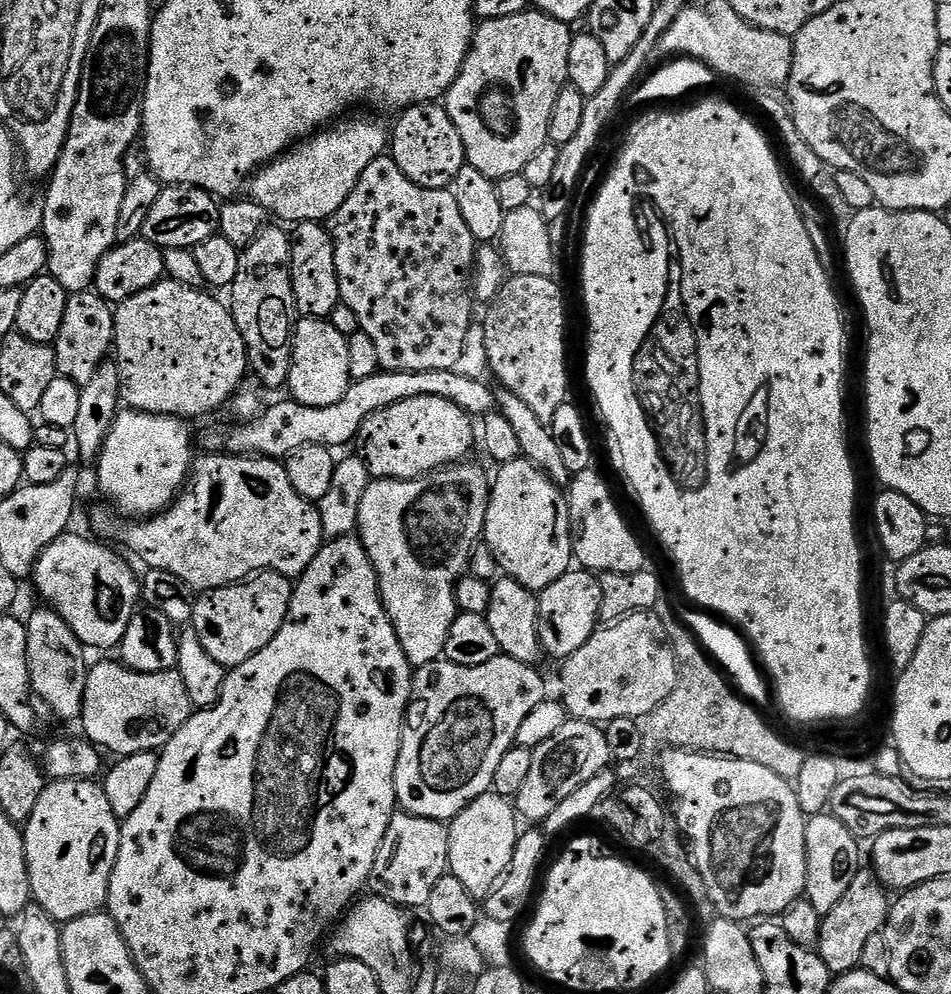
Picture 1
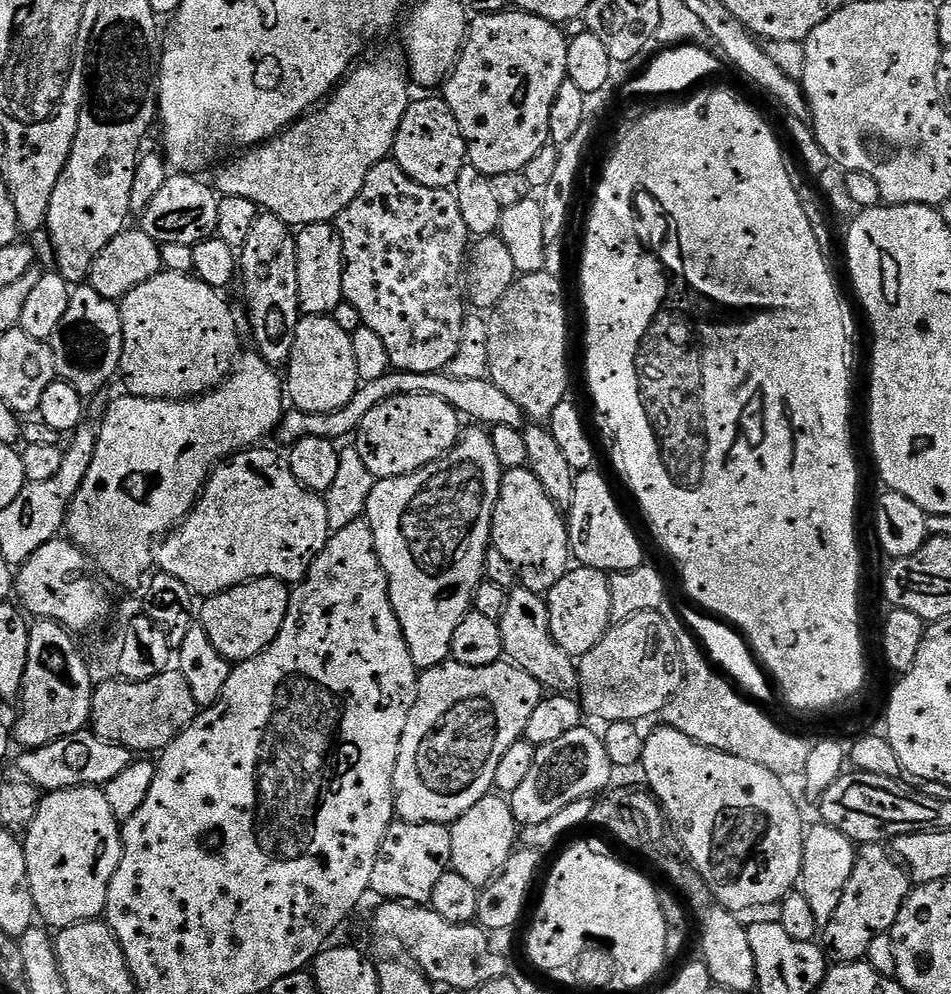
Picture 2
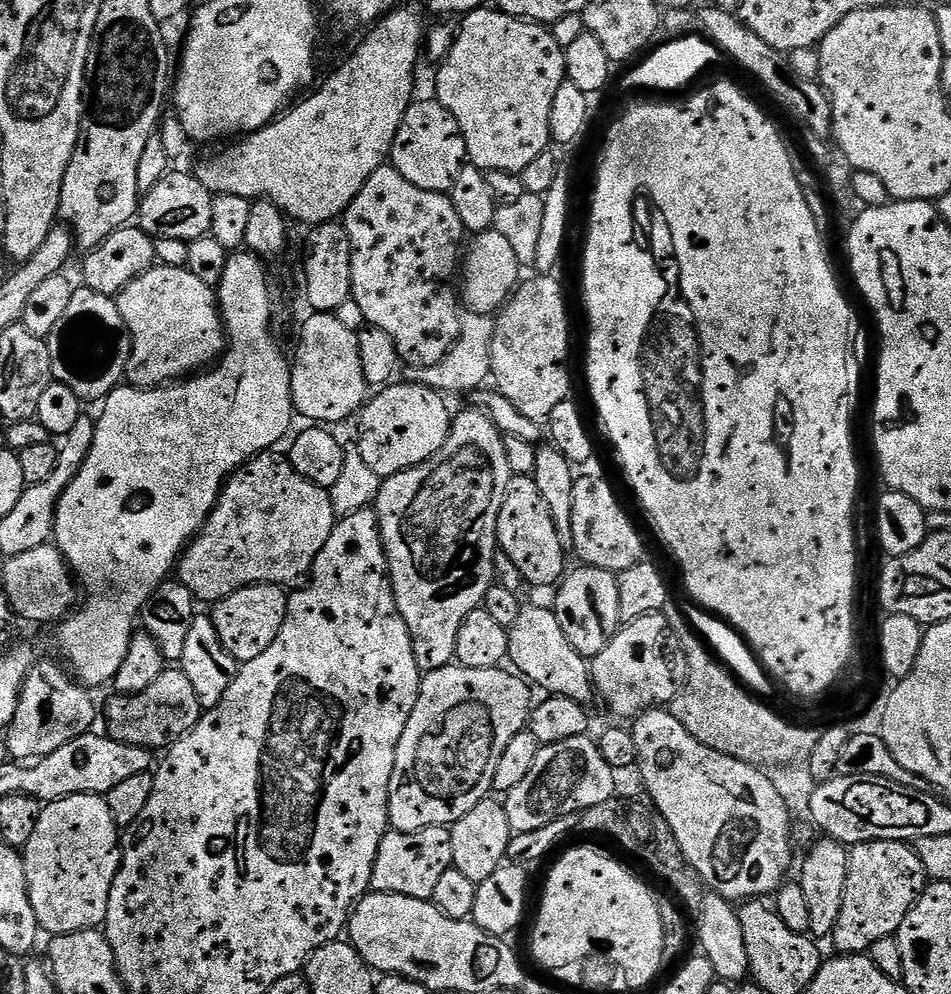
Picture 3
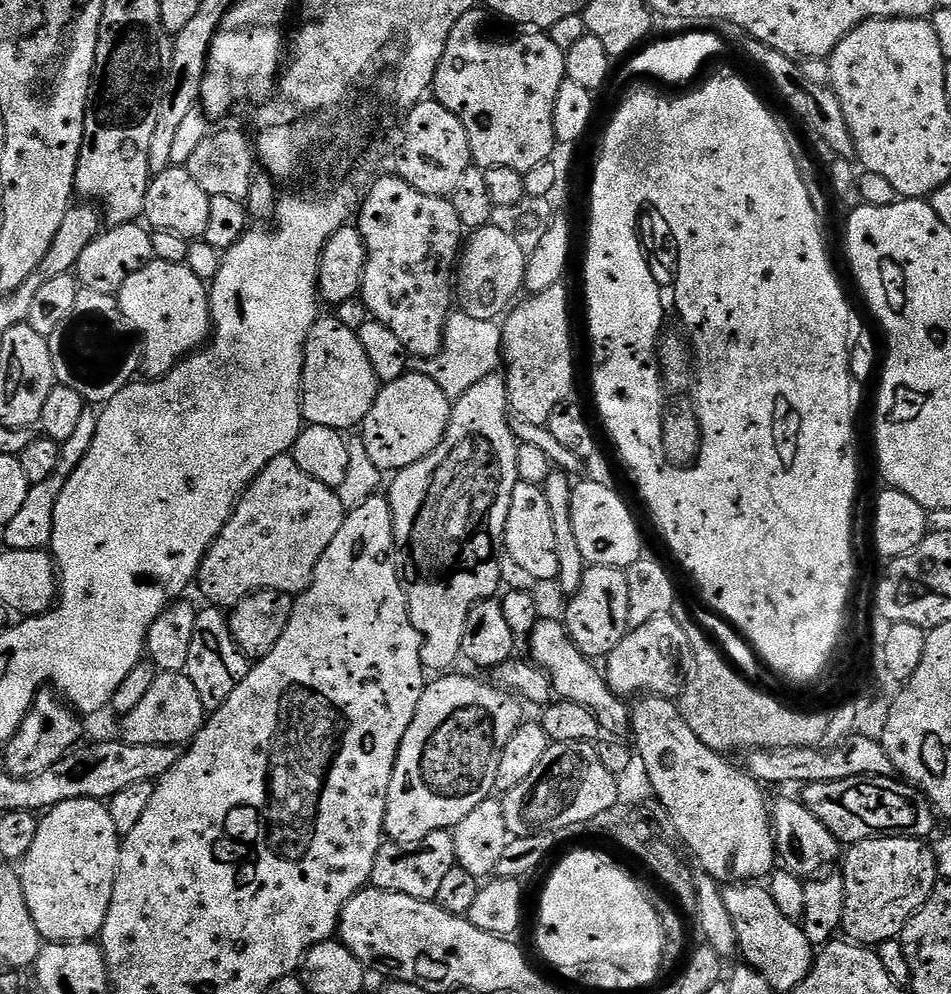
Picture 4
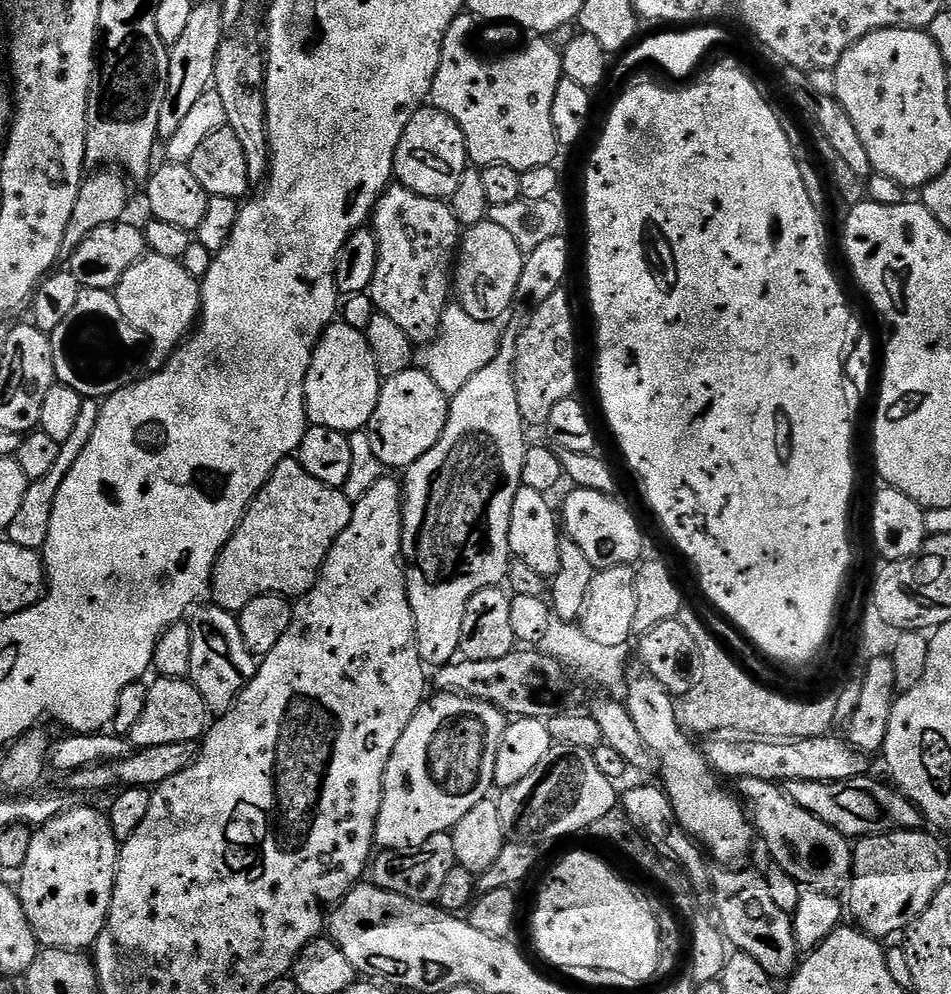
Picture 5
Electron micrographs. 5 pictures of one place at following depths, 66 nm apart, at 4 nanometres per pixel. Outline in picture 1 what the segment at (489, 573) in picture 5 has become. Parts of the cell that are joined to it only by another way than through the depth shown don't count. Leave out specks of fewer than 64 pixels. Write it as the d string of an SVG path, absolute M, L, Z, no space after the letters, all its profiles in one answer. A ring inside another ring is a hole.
M457 462L449 464L443 468L437 468L434 472L429 472L426 476L419 476L417 480L381 480L369 484L362 496L361 506L358 509L358 520L356 527L360 541L364 543L366 554L376 571L376 577L380 583L380 597L384 603L384 608L388 612L390 622L398 634L398 642L406 654L406 658L412 664L413 669L426 666L430 662L441 659L446 646L446 638L450 634L450 626L456 621L458 609L456 606L456 585L462 574L469 571L468 563L472 560L472 547L481 543L484 535L484 523L486 522L486 510L488 509L488 499L492 493L490 487L490 476L483 472L476 464L469 462Z

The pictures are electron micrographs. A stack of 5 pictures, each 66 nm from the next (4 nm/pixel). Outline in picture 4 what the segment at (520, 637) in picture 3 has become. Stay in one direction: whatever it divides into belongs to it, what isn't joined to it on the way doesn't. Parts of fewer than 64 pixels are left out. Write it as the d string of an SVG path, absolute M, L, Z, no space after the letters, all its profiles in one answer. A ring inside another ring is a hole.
M537 619L531 636L527 637L526 644L532 651L531 663L537 664L550 678L553 691L561 701L577 703L584 707L597 720L601 733L612 738L620 738L630 728L630 708L621 697L617 696L608 685L605 673L596 672L596 668L589 657L583 656L578 646L568 636L568 630L559 619Z

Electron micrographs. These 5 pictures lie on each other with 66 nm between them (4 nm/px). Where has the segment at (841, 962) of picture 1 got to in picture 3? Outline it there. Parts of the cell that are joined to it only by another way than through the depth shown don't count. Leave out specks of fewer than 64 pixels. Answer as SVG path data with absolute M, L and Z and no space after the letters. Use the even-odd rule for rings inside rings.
M867 840L851 845L842 914L838 914L838 922L830 937L831 943L836 943L835 951L840 954L864 954L872 949L878 938L895 936L906 914L910 914L929 883L926 866L911 843Z

